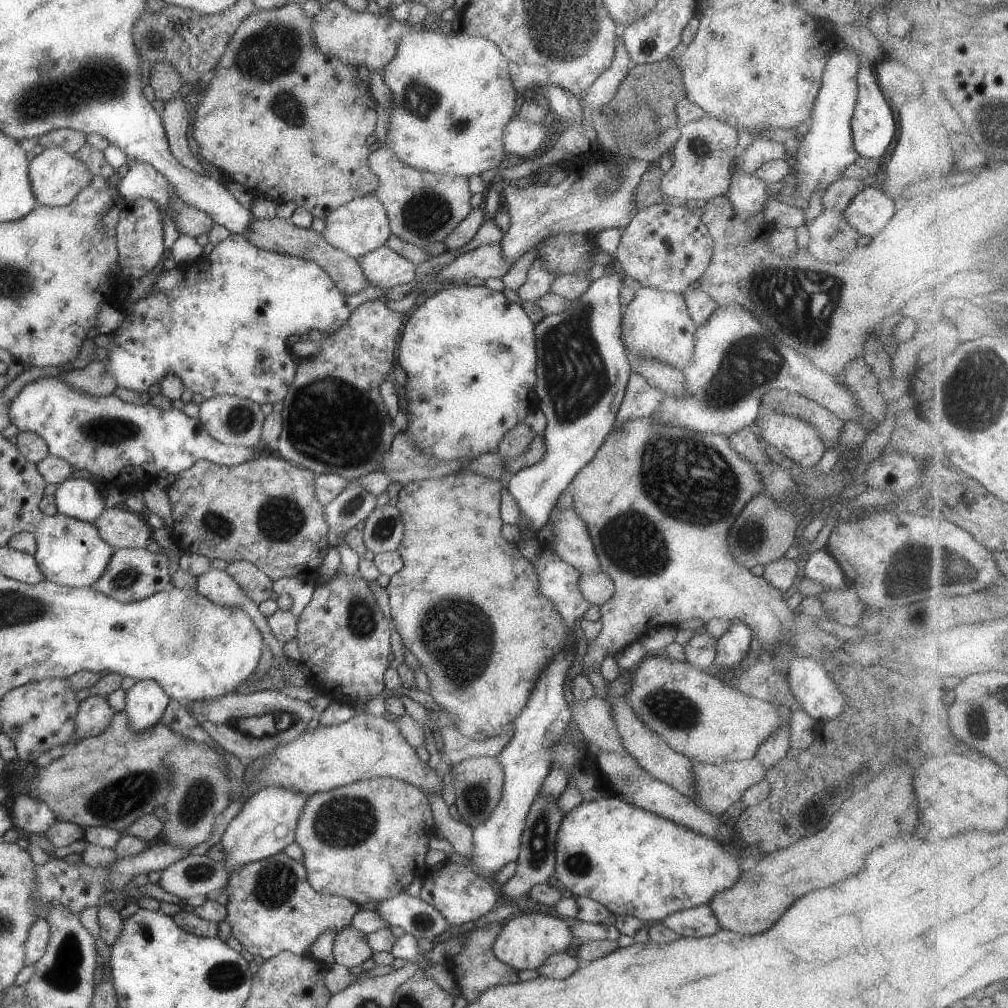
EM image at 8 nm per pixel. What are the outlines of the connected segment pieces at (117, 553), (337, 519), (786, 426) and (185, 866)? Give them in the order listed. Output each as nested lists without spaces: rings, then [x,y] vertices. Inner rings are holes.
[[[137,548],[113,549],[103,573],[90,585],[90,588],[119,603],[131,603],[151,597],[169,587],[171,582],[166,553],[167,549],[163,549],[159,554]]]
[[[350,482],[331,502],[322,506],[328,526],[328,546],[335,547],[342,536],[353,527],[359,527],[376,507],[376,496],[362,486]]]
[[[761,411],[753,428],[767,449],[775,448],[797,466],[813,467],[825,451],[817,431],[808,422],[789,415]]]
[[[187,855],[160,871],[157,884],[167,894],[181,900],[191,896],[217,894],[228,882],[223,862],[213,861],[206,855]]]

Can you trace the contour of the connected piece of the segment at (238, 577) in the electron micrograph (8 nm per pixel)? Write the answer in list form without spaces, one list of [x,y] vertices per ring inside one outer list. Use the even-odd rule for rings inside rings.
[[[231,561],[225,572],[242,588],[243,594],[256,605],[269,599],[272,582],[256,567],[247,561]]]

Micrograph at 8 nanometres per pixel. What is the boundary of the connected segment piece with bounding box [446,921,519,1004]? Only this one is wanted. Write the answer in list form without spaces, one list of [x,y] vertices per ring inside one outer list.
[[[496,921],[476,927],[471,932],[465,933],[462,950],[457,955],[451,955],[446,964],[449,972],[454,977],[457,994],[462,995],[468,1004],[475,1002],[489,988],[498,985],[516,984],[519,981],[518,972],[497,960],[492,952],[492,945],[497,939],[502,926],[503,922]]]

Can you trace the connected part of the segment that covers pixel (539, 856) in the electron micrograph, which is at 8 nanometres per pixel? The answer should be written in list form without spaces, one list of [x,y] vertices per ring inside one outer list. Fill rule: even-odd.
[[[539,793],[533,800],[525,818],[524,830],[520,837],[515,874],[502,885],[502,893],[508,900],[514,901],[528,893],[533,885],[547,882],[554,875],[555,836],[564,815],[559,811],[558,798]]]

